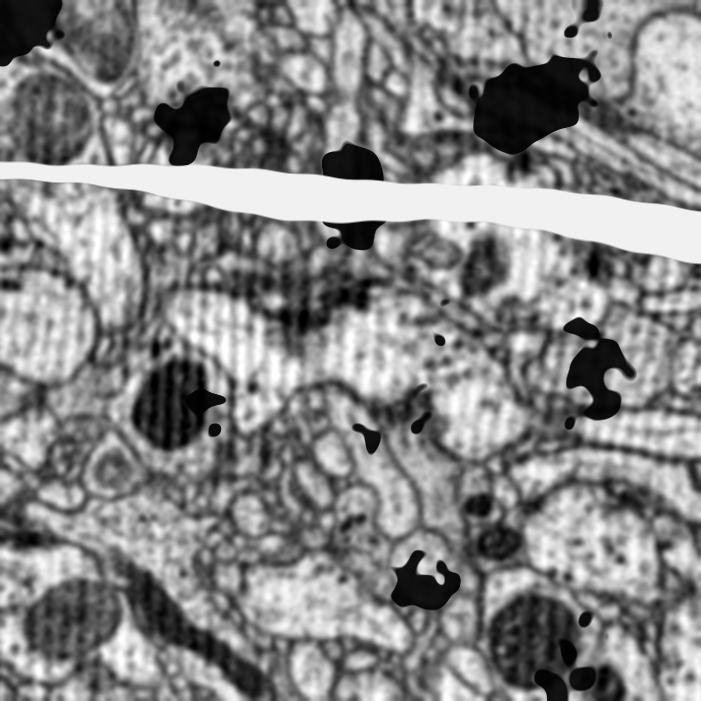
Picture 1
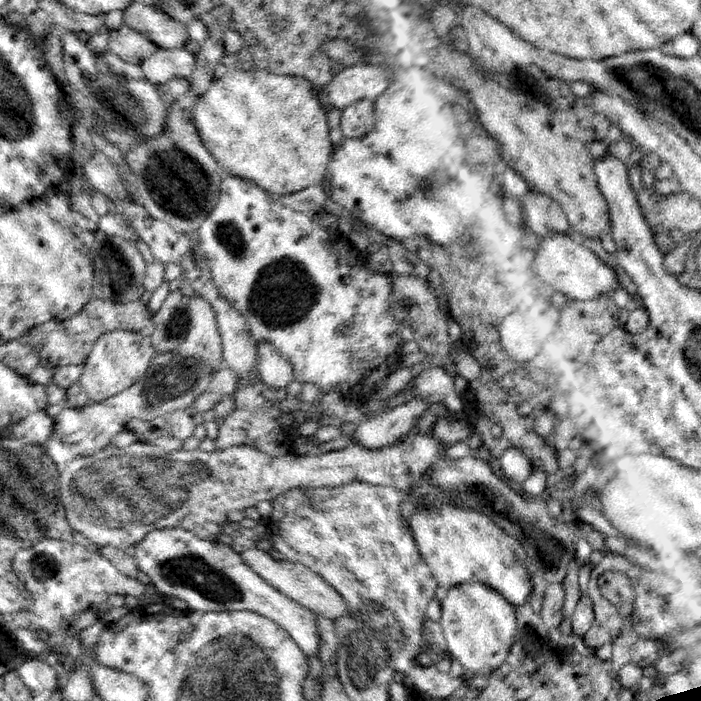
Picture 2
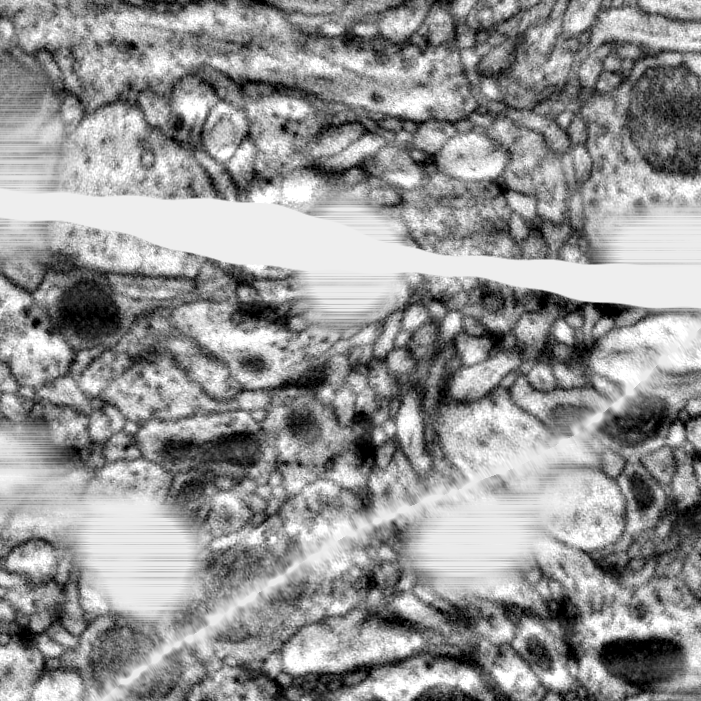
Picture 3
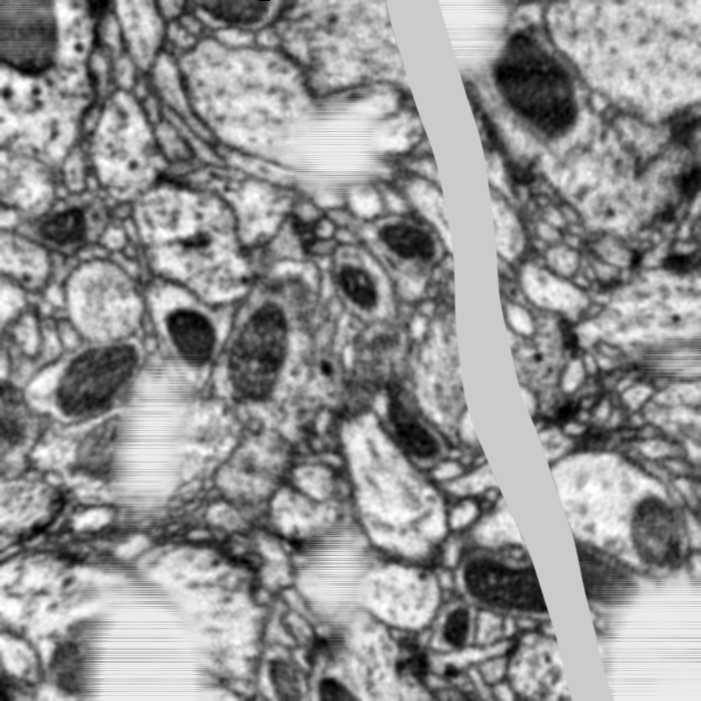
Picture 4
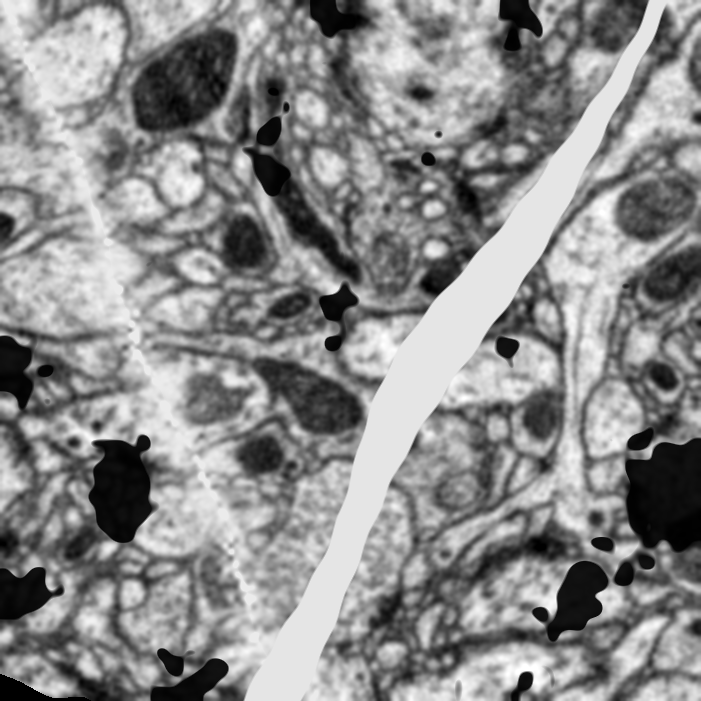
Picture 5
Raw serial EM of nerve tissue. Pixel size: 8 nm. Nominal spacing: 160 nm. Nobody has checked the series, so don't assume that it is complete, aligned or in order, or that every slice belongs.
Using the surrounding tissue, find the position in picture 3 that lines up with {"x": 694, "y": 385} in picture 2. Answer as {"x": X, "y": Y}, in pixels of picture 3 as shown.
{"x": 666, "y": 170}

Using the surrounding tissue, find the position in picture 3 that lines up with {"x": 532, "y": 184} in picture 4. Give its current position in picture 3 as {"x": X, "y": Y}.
{"x": 351, "y": 114}

